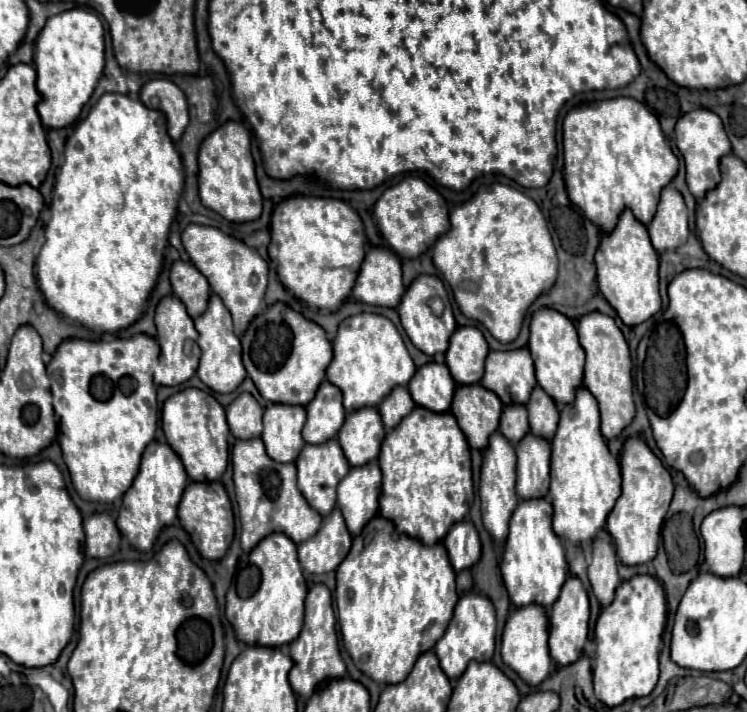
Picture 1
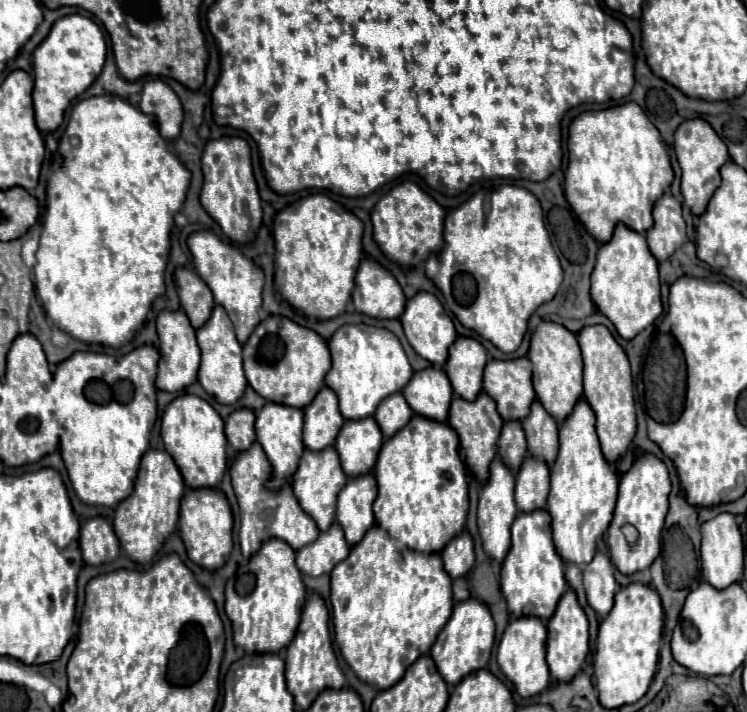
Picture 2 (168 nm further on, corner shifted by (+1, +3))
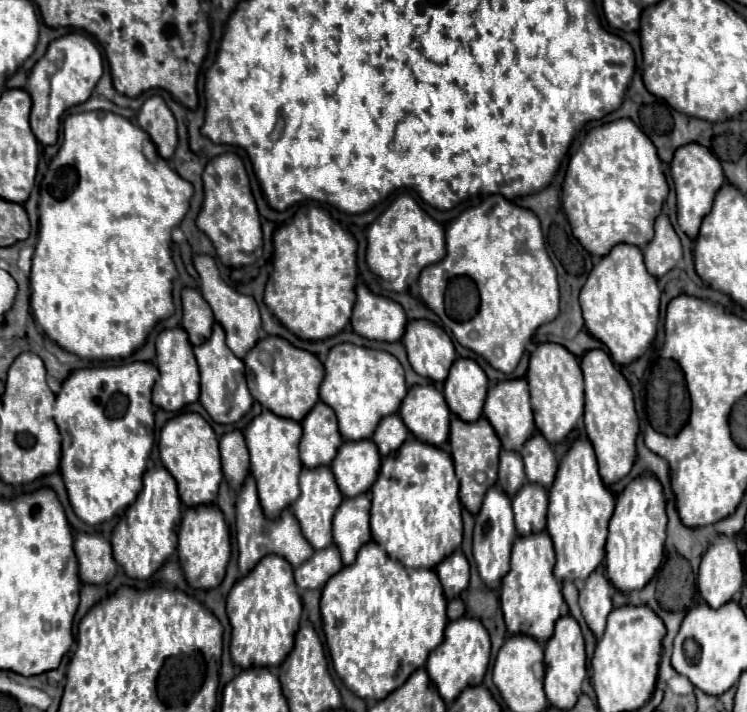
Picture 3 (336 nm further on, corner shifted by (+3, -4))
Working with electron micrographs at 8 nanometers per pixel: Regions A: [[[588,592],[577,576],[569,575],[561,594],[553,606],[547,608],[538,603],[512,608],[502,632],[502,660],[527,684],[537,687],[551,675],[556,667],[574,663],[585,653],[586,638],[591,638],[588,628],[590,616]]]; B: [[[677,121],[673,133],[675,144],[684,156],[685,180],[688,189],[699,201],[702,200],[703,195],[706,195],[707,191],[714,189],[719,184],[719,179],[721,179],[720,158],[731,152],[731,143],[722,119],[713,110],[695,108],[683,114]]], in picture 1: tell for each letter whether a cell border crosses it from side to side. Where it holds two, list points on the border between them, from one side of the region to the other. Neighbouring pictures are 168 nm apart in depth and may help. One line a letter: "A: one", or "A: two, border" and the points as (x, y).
A: two, border (548, 610), (548, 653), (555, 665)
B: one

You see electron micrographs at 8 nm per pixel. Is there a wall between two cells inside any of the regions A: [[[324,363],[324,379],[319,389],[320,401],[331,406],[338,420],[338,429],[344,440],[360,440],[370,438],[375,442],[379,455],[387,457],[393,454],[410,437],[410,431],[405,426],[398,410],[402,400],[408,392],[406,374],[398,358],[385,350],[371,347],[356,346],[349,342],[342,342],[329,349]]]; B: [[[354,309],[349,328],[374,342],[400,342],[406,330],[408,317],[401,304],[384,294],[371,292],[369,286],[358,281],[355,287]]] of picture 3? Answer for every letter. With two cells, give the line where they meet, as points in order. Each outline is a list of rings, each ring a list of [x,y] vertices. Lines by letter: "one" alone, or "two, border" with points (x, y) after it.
A: two, border (397, 413), (389, 413), (383, 416), (375, 427), (371, 438)
B: one

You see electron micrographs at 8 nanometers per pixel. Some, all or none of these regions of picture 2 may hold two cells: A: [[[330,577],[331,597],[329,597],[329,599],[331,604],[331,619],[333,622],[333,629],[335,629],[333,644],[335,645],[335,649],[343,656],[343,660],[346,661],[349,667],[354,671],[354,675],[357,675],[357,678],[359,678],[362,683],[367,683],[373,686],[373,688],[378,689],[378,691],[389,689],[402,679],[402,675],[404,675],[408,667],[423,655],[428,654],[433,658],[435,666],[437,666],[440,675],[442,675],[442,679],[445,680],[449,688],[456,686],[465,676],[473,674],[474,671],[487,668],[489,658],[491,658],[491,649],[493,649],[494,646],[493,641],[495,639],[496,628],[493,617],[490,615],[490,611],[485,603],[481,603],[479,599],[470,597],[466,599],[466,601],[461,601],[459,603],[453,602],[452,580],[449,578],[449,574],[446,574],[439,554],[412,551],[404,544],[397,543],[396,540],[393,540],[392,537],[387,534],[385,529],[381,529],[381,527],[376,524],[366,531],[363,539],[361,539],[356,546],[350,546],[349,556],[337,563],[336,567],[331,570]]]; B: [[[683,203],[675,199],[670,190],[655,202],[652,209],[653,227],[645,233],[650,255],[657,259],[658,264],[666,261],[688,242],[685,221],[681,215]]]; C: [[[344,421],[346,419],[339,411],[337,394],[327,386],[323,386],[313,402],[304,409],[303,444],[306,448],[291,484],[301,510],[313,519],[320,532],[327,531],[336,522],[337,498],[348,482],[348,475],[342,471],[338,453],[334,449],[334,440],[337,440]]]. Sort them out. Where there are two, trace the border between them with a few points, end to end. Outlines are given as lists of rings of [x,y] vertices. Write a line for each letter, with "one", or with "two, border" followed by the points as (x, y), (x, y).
A: two, border (454, 603), (448, 619), (429, 649), (430, 653)
B: one
C: two, border (333, 446), (327, 446), (320, 450), (305, 448)

